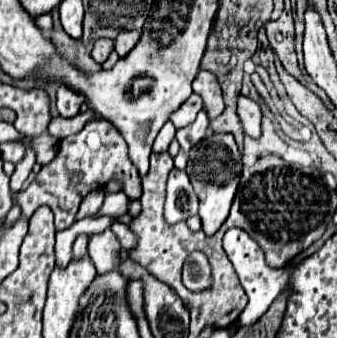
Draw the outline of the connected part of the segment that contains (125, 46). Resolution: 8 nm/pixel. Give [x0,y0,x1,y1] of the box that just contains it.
[114,31,140,57]

